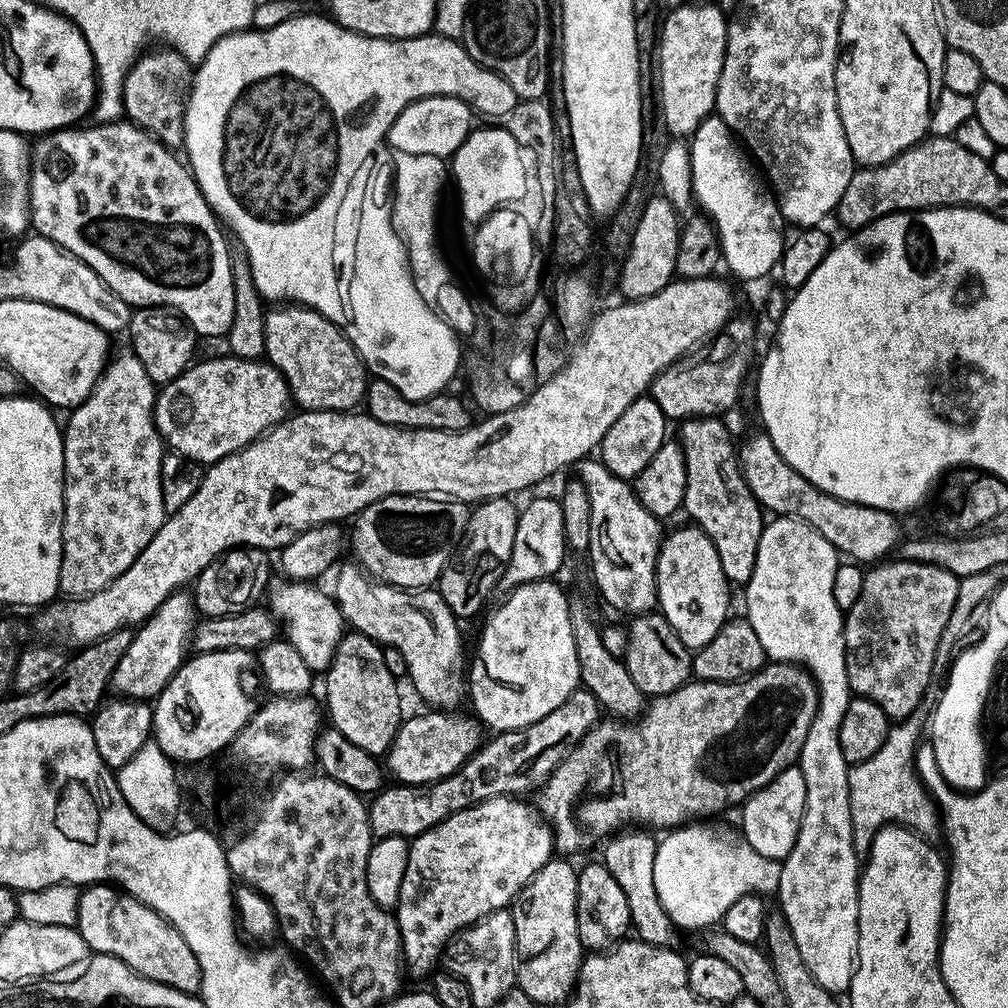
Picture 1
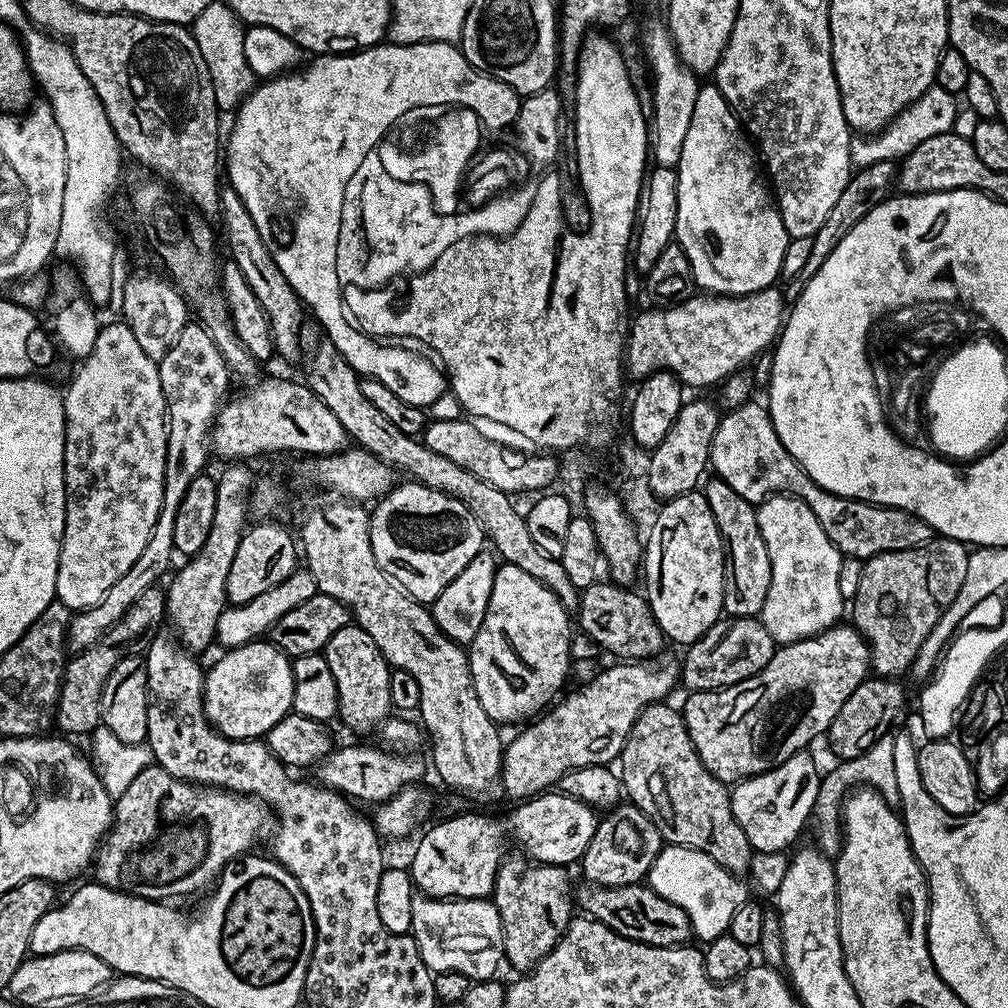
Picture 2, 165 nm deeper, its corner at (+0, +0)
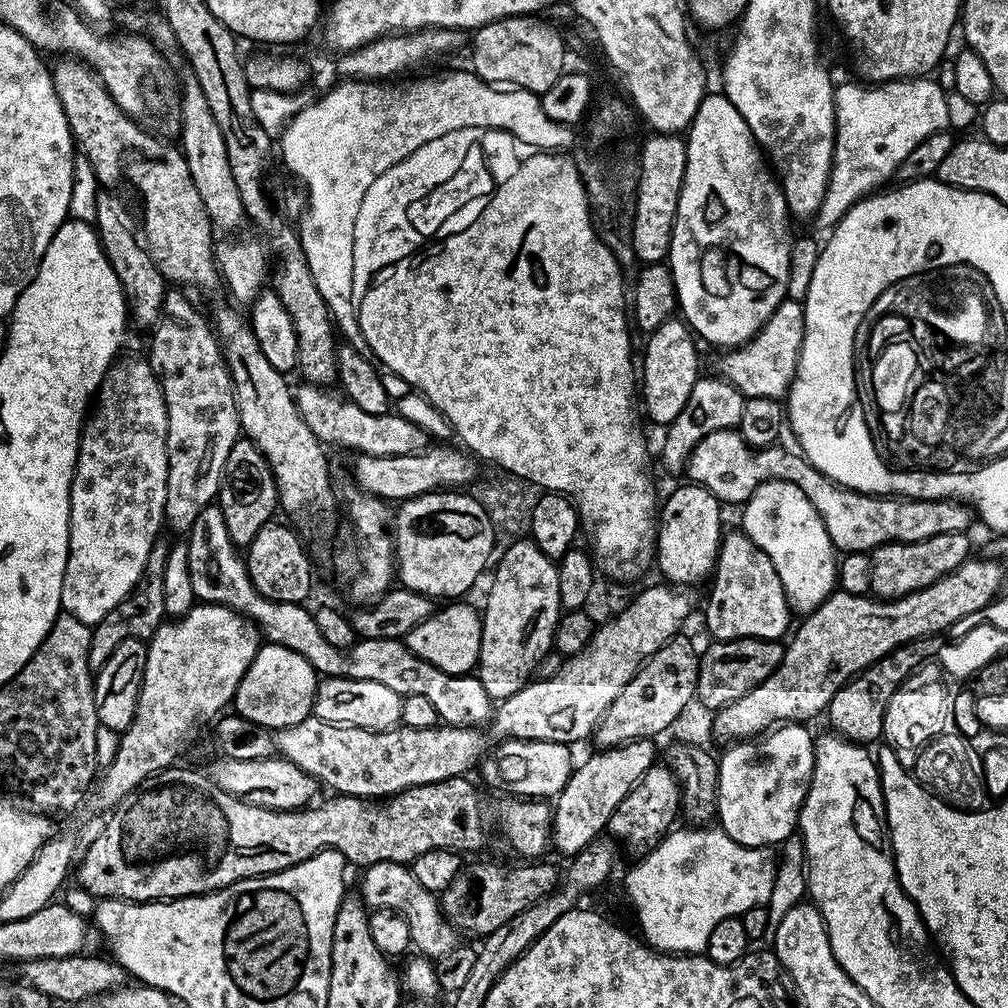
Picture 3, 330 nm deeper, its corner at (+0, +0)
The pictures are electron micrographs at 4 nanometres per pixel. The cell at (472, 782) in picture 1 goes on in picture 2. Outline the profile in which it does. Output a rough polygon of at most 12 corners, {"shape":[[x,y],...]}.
{"shape":[[681,661],[612,662],[509,739],[503,795],[611,765]]}

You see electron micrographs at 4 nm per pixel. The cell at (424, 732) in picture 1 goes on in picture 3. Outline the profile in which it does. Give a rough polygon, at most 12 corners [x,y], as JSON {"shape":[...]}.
{"shape":[[273,754],[220,758],[207,775],[226,794],[275,812],[311,805],[316,777]]}

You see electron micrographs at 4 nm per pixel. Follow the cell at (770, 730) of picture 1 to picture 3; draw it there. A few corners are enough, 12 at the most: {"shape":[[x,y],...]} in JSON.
{"shape":[[964,560],[897,600],[833,591],[778,670],[715,713],[739,742],[808,722],[874,661],[955,629],[1005,565]]}

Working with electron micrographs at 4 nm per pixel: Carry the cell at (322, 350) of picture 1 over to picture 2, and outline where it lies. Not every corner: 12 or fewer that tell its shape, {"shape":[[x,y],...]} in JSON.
{"shape":[[231,186],[222,240],[262,306],[277,357],[300,356],[306,308]]}

